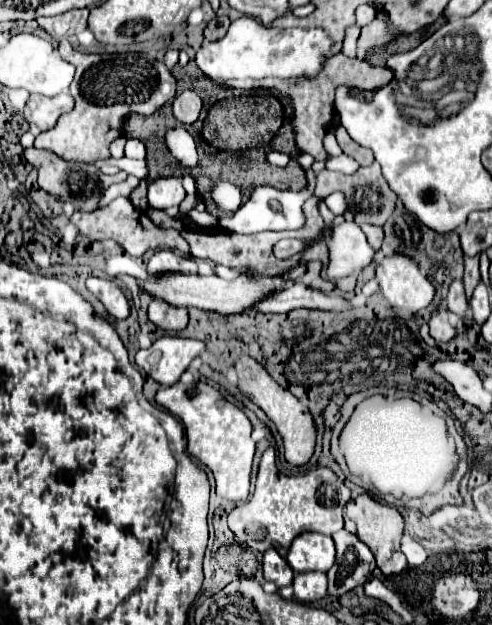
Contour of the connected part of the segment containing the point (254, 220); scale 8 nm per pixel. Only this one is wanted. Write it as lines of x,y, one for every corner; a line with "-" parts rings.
315,161
307,178
309,184
301,190
301,192
293,192
293,190
277,190
271,186
257,186
249,198
247,204
243,204
239,210
235,210
229,218
221,218
221,226
237,232
237,234
255,234
255,232
263,232
263,230
297,230
305,226
305,214
303,214
303,202
313,194
313,178
317,170
325,168
324,161

